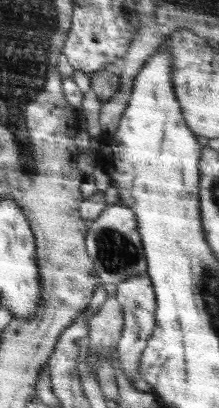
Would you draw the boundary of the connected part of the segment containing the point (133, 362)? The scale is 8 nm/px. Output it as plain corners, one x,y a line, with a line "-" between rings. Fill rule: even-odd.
145,275
129,278
117,285
117,295
113,297
116,304
122,308
124,323
120,340
117,344
117,364
125,375
131,375
131,383
137,390
151,392
152,386
139,376
139,361
141,353
146,348
147,340
155,329
156,297
150,277

